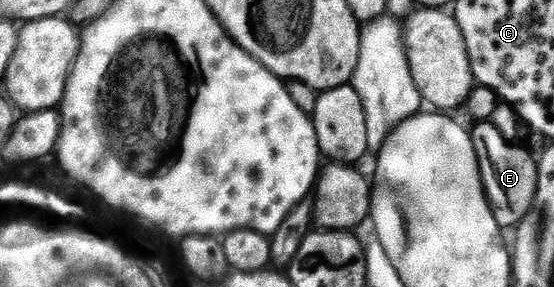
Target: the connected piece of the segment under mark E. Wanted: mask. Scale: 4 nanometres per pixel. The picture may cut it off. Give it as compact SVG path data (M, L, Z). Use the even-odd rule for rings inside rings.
M480 122L471 129L472 145L478 158L480 167L480 177L484 183L484 192L488 196L488 205L492 208L494 218L502 230L515 230L520 223L530 214L530 210L536 201L536 187L538 186L538 160L535 155L531 156L524 148L519 148L516 144L511 144L498 129L495 123Z

